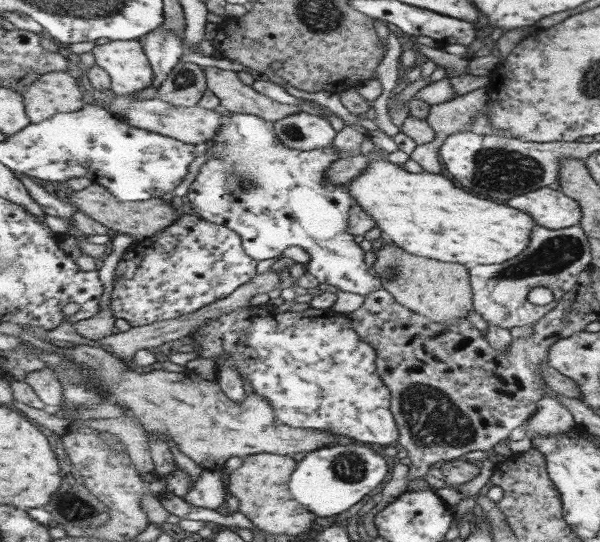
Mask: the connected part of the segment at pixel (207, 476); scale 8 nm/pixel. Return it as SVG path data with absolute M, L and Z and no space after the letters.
M203 469L199 480L193 487L192 494L185 499L186 502L193 506L201 506L213 510L214 508L219 508L226 501L227 496L229 496L223 490L227 486L225 486L225 480L221 474L223 474L223 469Z

